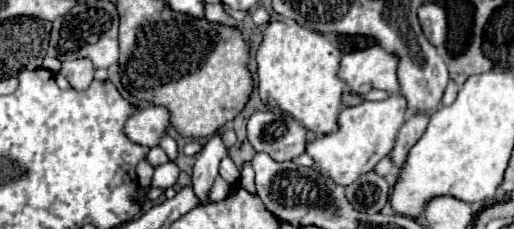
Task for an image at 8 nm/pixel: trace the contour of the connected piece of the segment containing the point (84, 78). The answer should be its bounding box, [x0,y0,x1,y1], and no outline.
[61,58,95,90]

